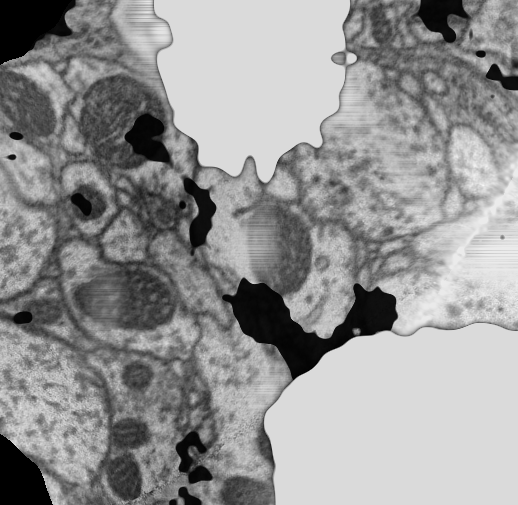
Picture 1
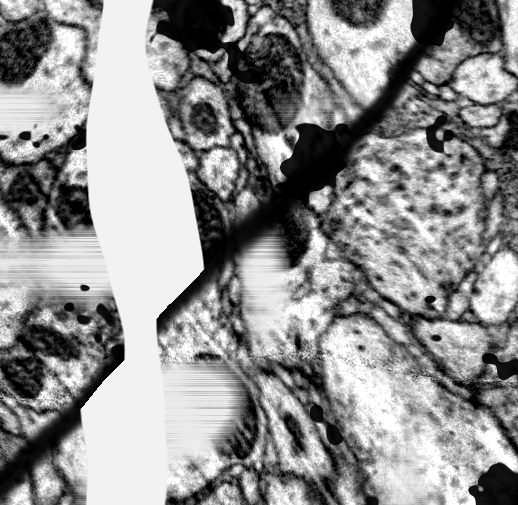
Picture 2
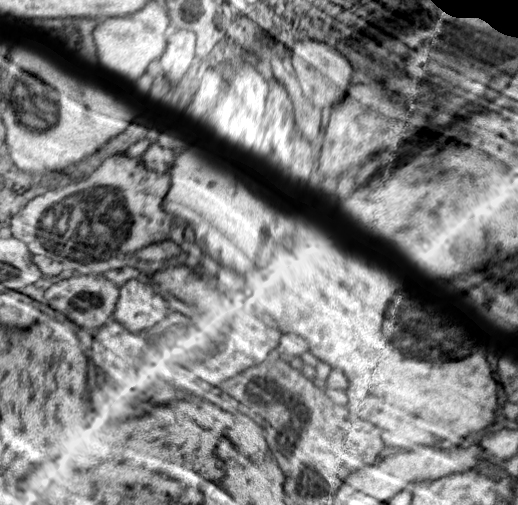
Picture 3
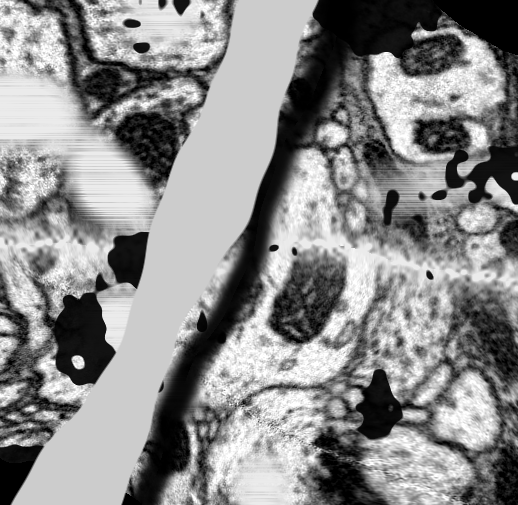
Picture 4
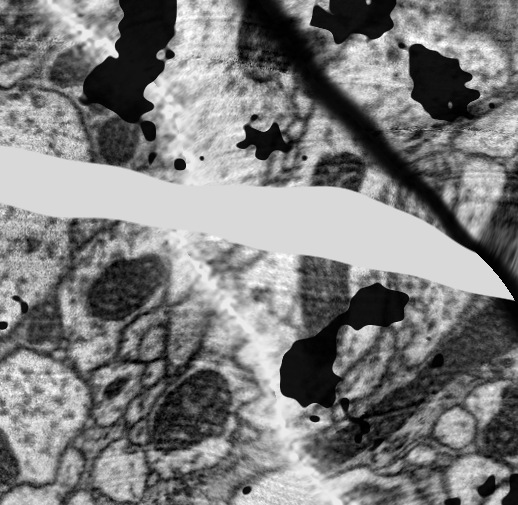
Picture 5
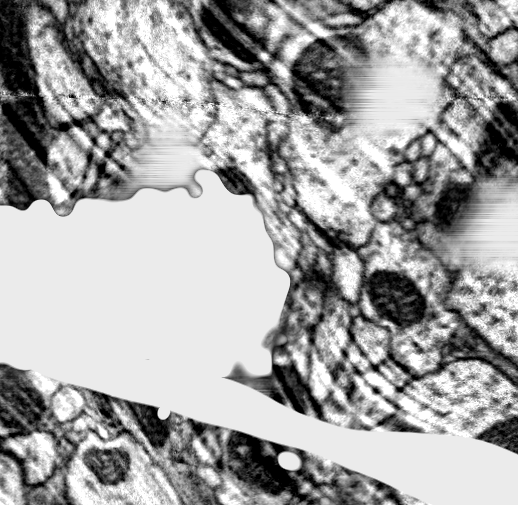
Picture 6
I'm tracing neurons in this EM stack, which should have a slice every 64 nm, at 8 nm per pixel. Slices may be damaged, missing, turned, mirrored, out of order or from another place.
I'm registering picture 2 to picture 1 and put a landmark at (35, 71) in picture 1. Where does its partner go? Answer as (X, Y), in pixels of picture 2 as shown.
(233, 1)

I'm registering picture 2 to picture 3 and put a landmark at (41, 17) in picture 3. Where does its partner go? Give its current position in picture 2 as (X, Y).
(495, 1)

